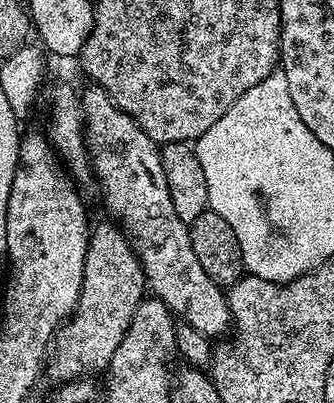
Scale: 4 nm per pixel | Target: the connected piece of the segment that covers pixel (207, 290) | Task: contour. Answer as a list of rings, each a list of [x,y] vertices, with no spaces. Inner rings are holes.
[[[90,85],[86,92],[84,90],[81,92],[80,98],[86,150],[90,157],[93,178],[98,178],[98,183],[102,186],[102,199],[106,202],[107,209],[115,215],[113,218],[117,220],[125,231],[126,238],[134,246],[142,272],[146,275],[149,290],[154,290],[151,292],[165,307],[170,308],[171,312],[183,322],[200,329],[200,333],[204,333],[207,337],[225,336],[232,327],[230,306],[226,300],[227,292],[219,283],[212,281],[208,273],[204,273],[200,261],[196,261],[196,253],[192,253],[189,226],[180,217],[176,217],[176,209],[168,193],[168,181],[164,177],[159,144],[154,143],[152,137],[148,137],[148,133],[144,133],[144,129],[140,129],[140,125],[136,125],[132,117],[128,117],[128,113],[121,111],[102,87]]]

